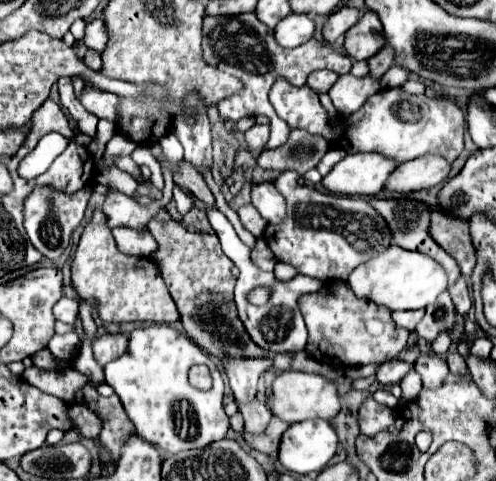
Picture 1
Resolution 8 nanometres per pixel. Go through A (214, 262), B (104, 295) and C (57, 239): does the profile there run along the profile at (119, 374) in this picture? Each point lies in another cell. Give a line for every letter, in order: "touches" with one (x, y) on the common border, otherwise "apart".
A: touches (201, 347)
B: touches (159, 323)
C: apart

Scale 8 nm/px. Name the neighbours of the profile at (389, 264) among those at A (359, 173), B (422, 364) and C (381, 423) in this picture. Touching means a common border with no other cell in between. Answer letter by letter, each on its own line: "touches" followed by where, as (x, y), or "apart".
A: apart
B: apart
C: apart

